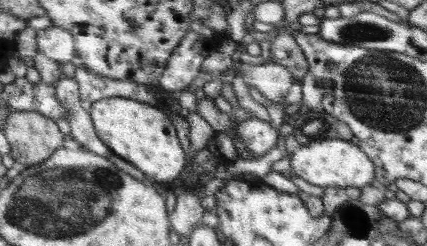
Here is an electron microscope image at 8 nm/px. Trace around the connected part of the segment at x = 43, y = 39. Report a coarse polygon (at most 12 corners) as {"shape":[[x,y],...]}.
{"shape":[[52,25],[38,35],[40,51],[60,63],[77,56],[72,30]]}

